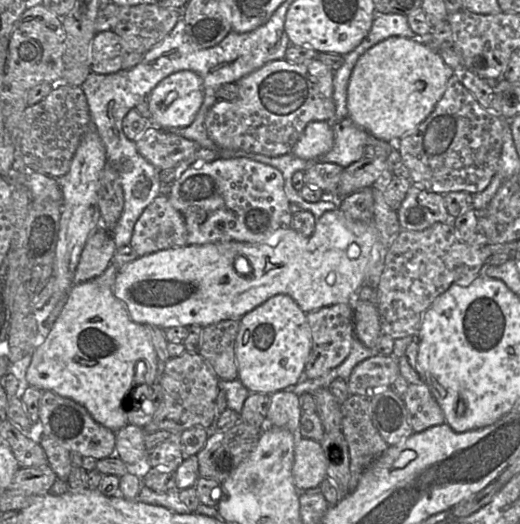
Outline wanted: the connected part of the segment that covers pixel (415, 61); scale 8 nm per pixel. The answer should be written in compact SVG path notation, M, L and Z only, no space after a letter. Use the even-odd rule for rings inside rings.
M389 37L358 59L348 83L348 117L380 140L399 140L422 123L446 90L453 69L423 43Z

